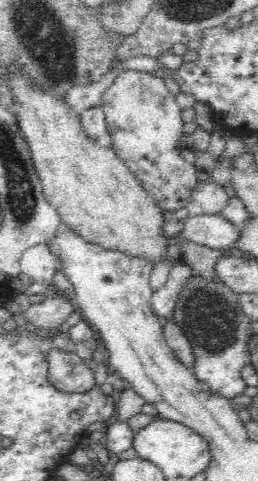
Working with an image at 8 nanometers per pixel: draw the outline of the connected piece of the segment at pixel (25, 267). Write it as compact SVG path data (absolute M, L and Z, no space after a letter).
M41 243L33 248L27 248L21 255L20 272L33 278L34 282L51 287L58 260L50 251L48 243Z

